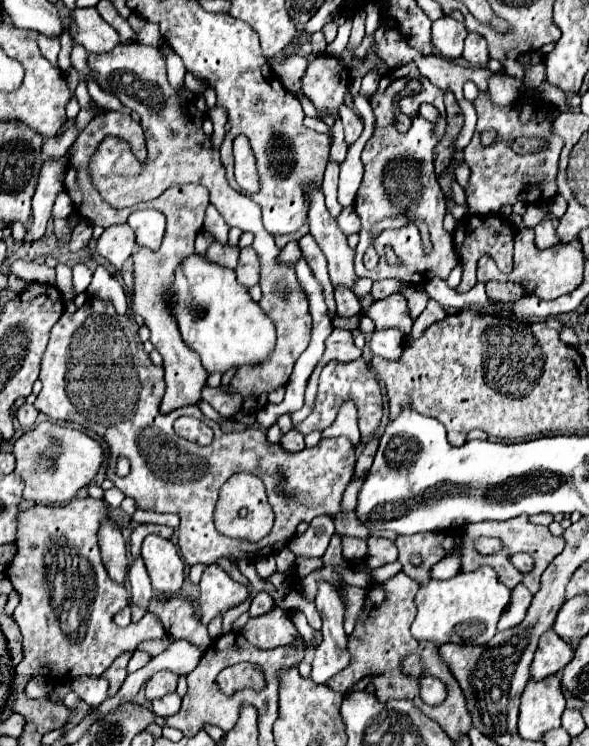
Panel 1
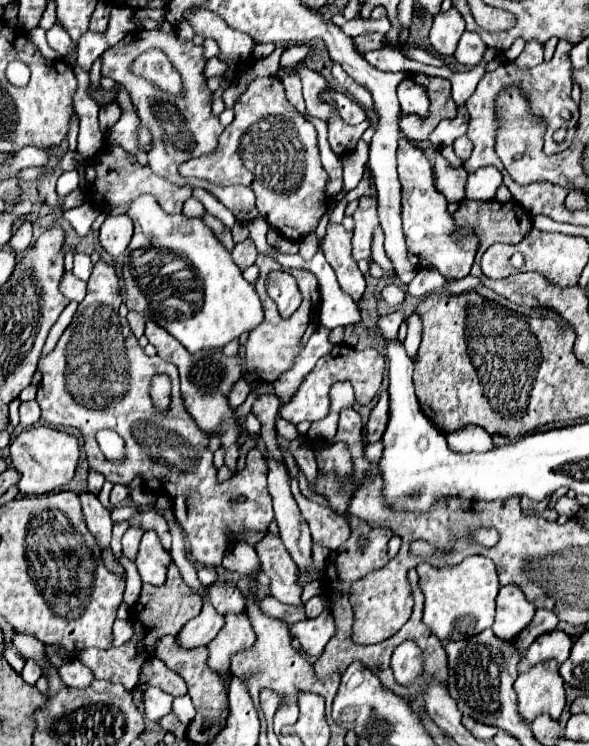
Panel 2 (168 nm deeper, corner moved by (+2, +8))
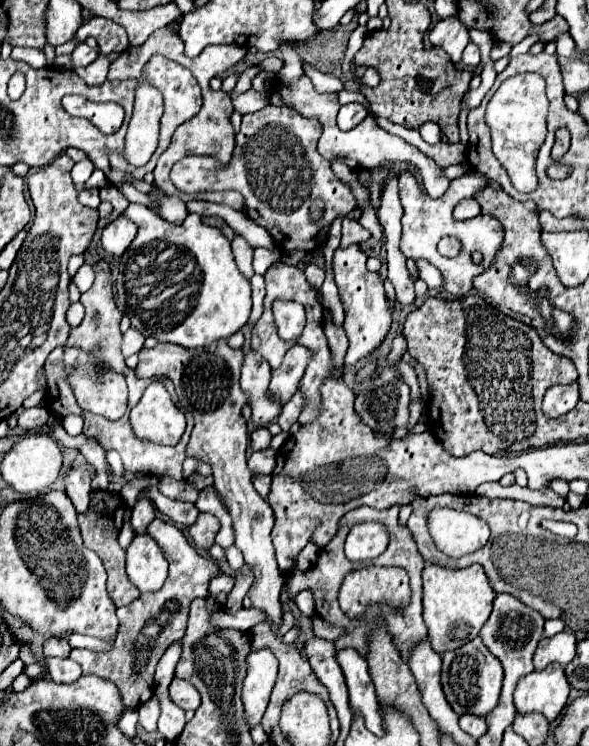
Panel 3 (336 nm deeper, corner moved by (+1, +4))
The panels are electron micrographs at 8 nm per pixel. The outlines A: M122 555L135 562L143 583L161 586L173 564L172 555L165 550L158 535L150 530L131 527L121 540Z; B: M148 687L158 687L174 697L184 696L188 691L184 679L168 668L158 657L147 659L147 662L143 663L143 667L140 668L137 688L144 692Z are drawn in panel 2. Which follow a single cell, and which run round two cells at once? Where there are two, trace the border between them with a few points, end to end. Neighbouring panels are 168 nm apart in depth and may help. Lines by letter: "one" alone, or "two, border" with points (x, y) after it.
A: two, border (145, 531), (136, 550), (135, 562)
B: one

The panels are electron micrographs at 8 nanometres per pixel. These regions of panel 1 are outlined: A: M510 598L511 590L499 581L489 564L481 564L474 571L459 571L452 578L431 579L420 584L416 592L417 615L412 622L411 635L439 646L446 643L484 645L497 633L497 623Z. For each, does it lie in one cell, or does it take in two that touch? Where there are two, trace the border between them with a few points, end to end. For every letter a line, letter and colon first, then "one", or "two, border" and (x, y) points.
A: one

